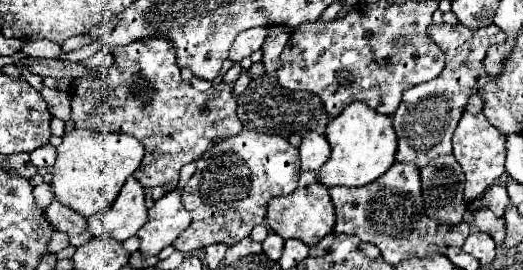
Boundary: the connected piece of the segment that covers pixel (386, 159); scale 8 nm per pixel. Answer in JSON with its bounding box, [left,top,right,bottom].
[317,102,397,186]

